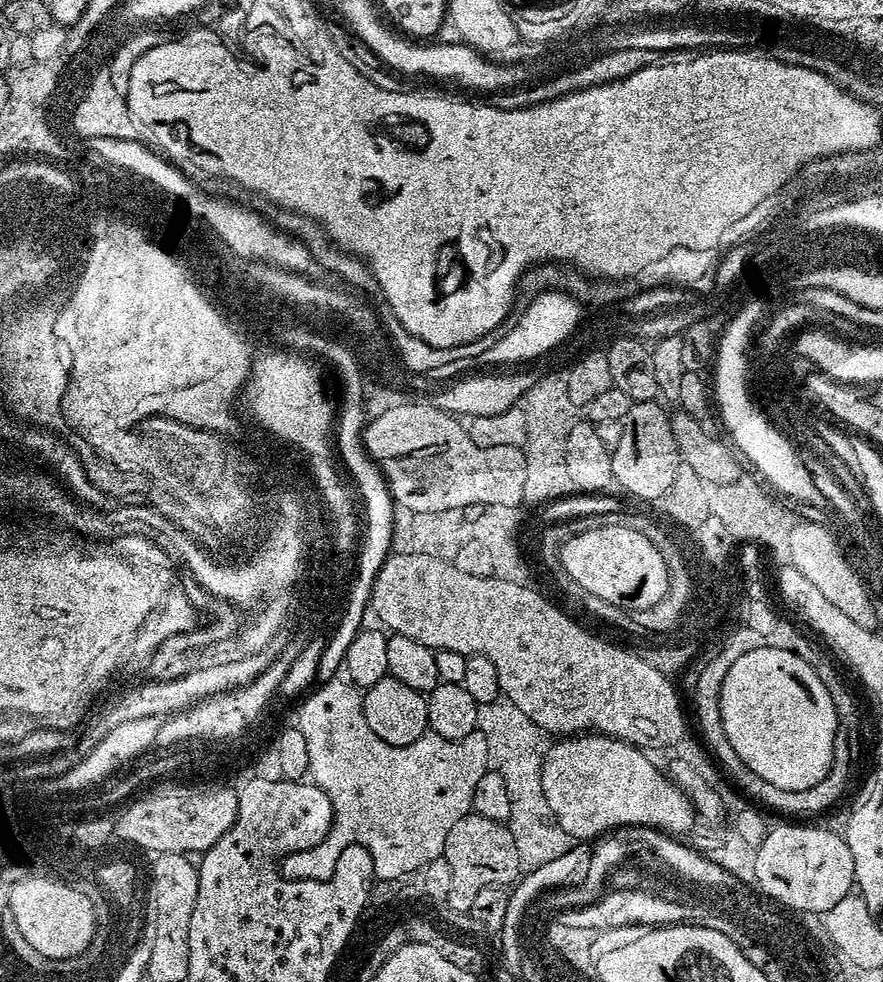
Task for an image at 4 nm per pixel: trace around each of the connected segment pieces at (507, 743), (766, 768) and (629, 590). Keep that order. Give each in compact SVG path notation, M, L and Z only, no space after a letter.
M503 694L493 702L479 704L477 727L486 738L488 759L494 770L502 774L509 791L510 820L507 825L514 834L520 873L525 876L568 853L576 843L553 819L542 790L541 766L546 754L545 745L542 746L544 738L537 725Z
M759 648L742 654L742 658L738 658L738 662L734 662L734 666L730 666L730 670L726 670L723 680L720 681L718 715L720 717L720 727L725 738L730 742L734 754L738 754L738 758L742 758L742 762L746 762L746 766L750 770L754 770L754 774L758 774L758 778L770 782L770 786L778 786L781 794L786 794L790 790L810 790L810 786L818 786L818 782L822 782L822 778L826 778L826 774L832 768L832 750L836 746L838 731L838 709L830 698L826 686L822 686L822 678L818 678L816 671L804 661L799 651L791 652L781 648Z
M607 526L586 530L565 542L559 565L564 566L565 577L578 582L587 592L606 598L625 612L647 613L650 606L661 601L668 589L668 568L662 554L645 534L629 527Z

